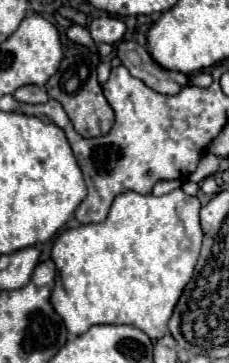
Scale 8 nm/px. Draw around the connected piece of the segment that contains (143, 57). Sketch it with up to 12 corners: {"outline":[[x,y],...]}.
{"outline":[[136,42],[116,52],[132,76],[160,94],[178,94],[186,74],[160,68]]}

